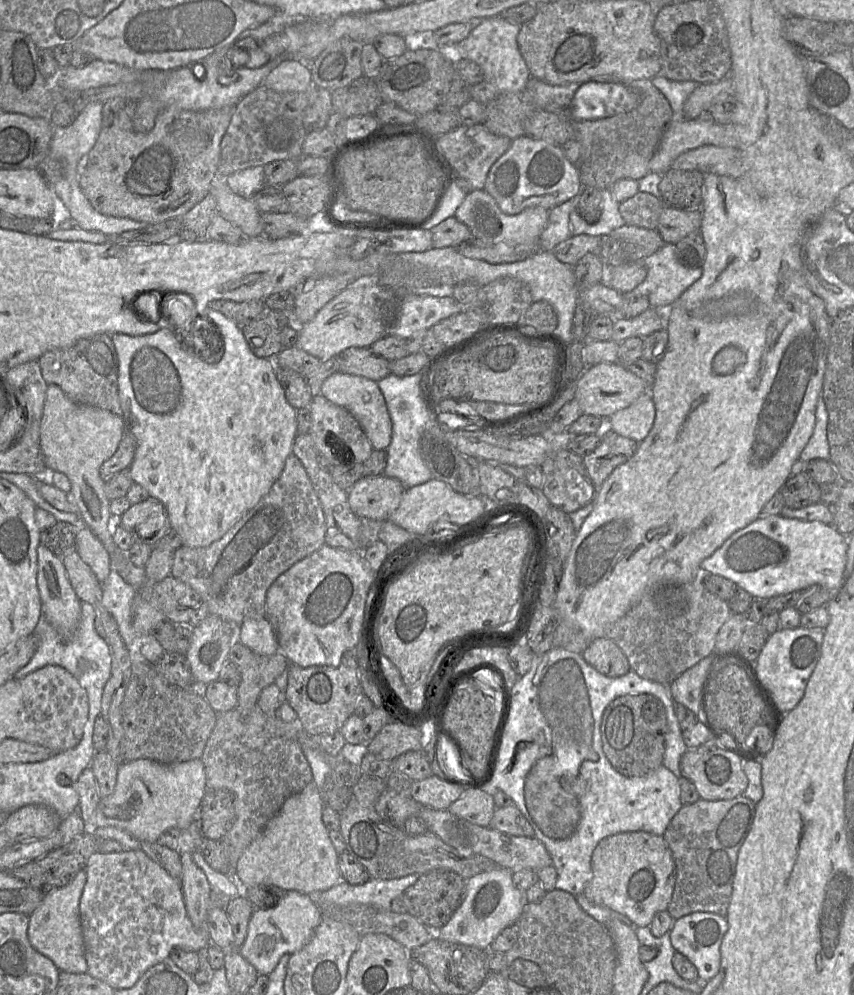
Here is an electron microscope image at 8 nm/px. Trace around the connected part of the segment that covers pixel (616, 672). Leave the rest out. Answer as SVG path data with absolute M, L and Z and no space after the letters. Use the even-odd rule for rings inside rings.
M609 638L594 639L582 656L589 665L608 677L620 677L631 670L623 651Z

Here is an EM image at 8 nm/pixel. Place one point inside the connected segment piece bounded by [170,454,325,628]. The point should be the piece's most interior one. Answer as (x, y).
(233, 574)

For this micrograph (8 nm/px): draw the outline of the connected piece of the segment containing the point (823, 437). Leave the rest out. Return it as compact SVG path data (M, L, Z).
M822 392L817 400L816 405L815 427L805 448L800 454L800 460L809 462L813 459L830 460L830 448L827 439L827 422L828 413Z

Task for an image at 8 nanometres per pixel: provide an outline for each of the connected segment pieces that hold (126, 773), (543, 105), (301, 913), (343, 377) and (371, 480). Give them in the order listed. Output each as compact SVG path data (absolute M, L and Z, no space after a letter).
M137 759L119 765L114 791L102 798L93 814L93 825L88 828L114 826L125 830L139 841L157 842L158 837L169 828L188 828L198 820L198 812L206 791L204 765L200 759L162 764L154 760Z
M531 77L526 86L528 100L537 110L553 112L572 128L573 139L581 145L576 167L582 187L610 189L620 179L639 180L649 173L649 162L653 157L668 124L674 119L673 111L664 95L651 79L619 80L597 78L565 85L552 85Z
M286 891L272 907L256 908L250 917L247 936L237 948L258 974L269 975L284 954L292 954L302 949L312 938L322 920L322 911L315 897L298 891Z
M338 371L323 382L320 394L355 417L374 450L387 449L392 438L392 422L377 382Z
M382 474L362 477L347 491L347 499L360 519L388 520L399 506L404 491L399 480Z

